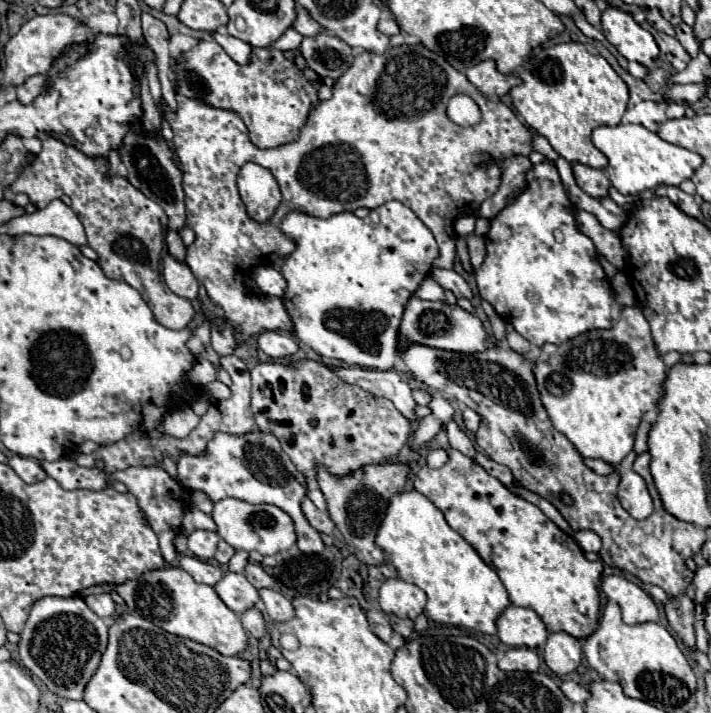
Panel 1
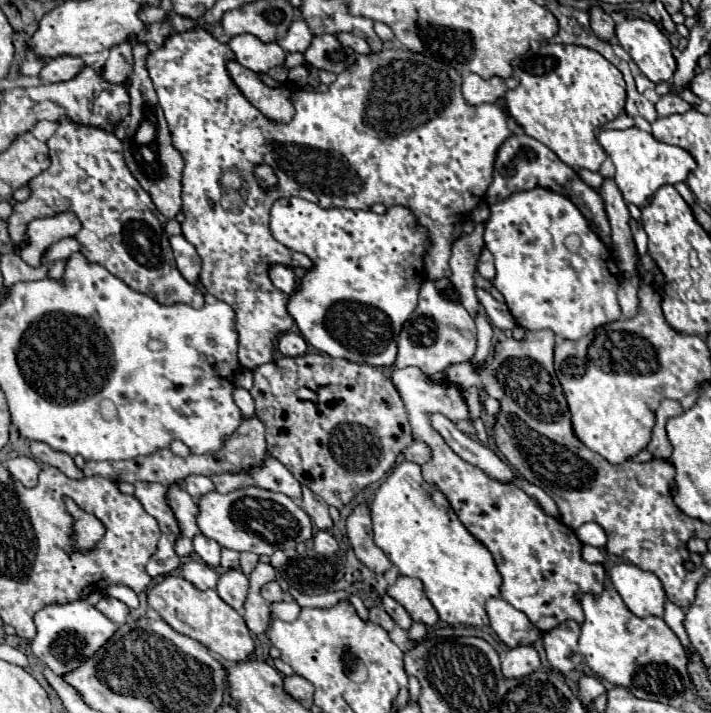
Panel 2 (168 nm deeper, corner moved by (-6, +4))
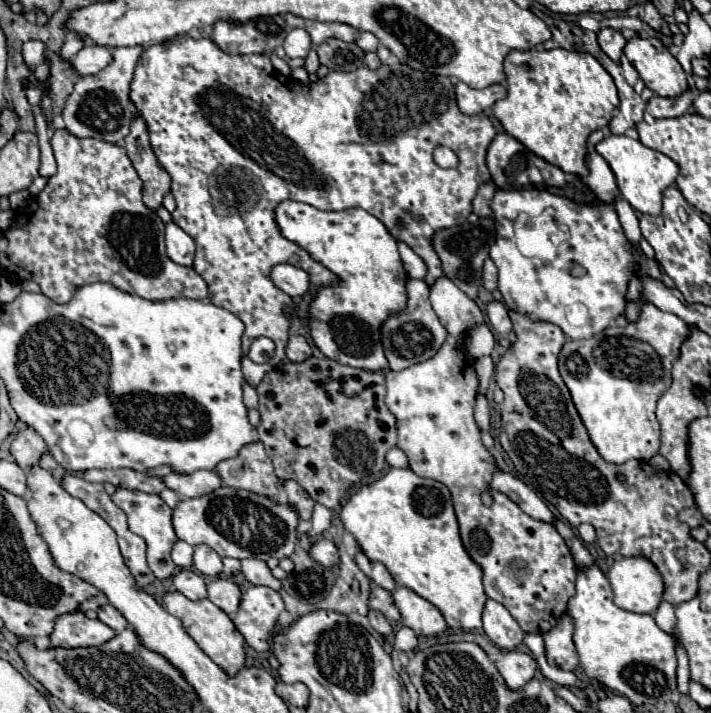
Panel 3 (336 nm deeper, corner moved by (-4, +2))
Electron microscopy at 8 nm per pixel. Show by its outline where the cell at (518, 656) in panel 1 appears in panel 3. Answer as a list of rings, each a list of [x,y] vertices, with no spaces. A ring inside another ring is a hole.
[[[507,651],[499,661],[495,661],[495,667],[503,675],[507,687],[521,689],[521,687],[525,687],[533,679],[537,663],[527,653]]]

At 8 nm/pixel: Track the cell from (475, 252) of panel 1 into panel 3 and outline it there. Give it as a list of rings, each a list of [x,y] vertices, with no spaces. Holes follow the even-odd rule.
[[[487,259],[485,267],[483,267],[483,287],[489,291],[497,289],[497,267],[491,259]]]

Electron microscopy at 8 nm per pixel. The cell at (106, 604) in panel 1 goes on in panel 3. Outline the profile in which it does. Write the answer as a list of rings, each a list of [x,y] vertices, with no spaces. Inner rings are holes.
[[[101,605],[99,609],[97,609],[97,615],[99,615],[99,621],[103,621],[105,625],[109,625],[113,631],[123,631],[125,627],[127,627],[127,621],[125,621],[125,617],[113,607],[113,605]]]

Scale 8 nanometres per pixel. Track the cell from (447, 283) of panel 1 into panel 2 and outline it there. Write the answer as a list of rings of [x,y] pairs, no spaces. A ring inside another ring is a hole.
[[[479,287],[475,289],[475,295],[477,295],[479,303],[483,305],[487,317],[491,319],[491,323],[493,323],[495,327],[499,327],[499,329],[513,329],[513,327],[515,327],[515,319],[511,317],[511,313],[509,313],[509,309],[505,307],[505,303],[495,301],[487,291],[483,291],[483,289],[479,289]]]

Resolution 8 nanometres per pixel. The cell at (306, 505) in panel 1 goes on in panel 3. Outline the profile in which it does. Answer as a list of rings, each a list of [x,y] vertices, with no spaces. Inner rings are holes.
[[[285,481],[283,489],[287,493],[289,505],[299,513],[299,519],[311,519],[315,501],[311,501],[309,493],[299,483],[295,483],[295,481]]]

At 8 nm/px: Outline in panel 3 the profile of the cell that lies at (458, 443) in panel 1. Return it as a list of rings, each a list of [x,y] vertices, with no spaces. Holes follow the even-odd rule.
[[[481,357],[475,361],[475,369],[477,369],[477,377],[479,377],[479,393],[485,393],[495,365],[493,365],[491,357]]]

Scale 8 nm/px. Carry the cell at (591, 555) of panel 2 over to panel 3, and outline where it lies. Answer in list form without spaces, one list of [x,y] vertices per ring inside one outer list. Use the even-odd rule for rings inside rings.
[[[563,615],[551,631],[543,633],[543,639],[545,639],[545,653],[549,665],[559,667],[563,671],[573,671],[579,665],[579,657],[573,643],[571,617]]]

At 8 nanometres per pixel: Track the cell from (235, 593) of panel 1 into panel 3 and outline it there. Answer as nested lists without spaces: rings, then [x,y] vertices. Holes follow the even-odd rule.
[[[211,579],[207,583],[207,593],[209,593],[209,601],[213,601],[219,609],[223,609],[227,615],[235,615],[235,609],[239,607],[239,587],[233,581],[227,579]]]

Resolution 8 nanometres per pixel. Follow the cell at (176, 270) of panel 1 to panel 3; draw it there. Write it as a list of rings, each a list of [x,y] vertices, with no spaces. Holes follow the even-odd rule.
[[[167,223],[165,225],[165,243],[167,243],[167,255],[179,265],[191,267],[193,257],[195,257],[195,243],[193,239],[177,225],[177,223]]]

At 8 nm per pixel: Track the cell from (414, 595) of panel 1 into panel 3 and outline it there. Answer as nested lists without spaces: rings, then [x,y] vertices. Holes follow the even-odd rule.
[[[397,587],[393,593],[393,599],[401,613],[401,623],[413,629],[417,637],[439,635],[447,629],[447,623],[441,611],[427,599],[419,597],[415,591],[407,587]]]

